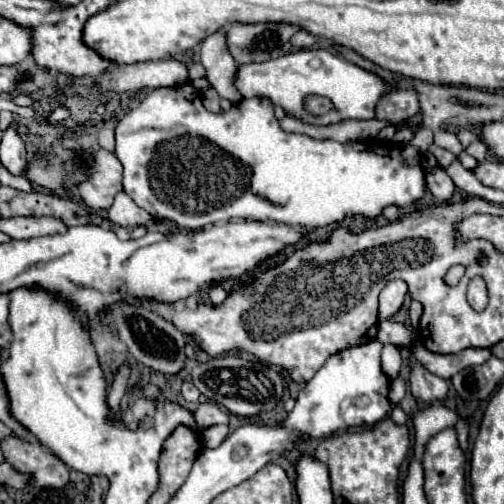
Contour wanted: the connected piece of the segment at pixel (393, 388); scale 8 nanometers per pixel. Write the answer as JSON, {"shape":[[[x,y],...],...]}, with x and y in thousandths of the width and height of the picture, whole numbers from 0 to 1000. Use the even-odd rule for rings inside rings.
{"shape":[[[790,748],[790,752],[782,752],[778,756],[778,764],[774,764],[774,800],[794,800],[794,792],[802,788],[802,780],[806,780],[806,768],[802,768],[802,760],[798,760],[798,752]]]}

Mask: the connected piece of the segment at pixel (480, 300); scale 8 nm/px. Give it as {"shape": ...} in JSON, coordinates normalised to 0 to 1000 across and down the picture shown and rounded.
{"shape":[[[937,554],[929,565],[929,601],[944,613],[956,617],[968,601],[968,585],[964,585],[964,565],[960,554]]]}

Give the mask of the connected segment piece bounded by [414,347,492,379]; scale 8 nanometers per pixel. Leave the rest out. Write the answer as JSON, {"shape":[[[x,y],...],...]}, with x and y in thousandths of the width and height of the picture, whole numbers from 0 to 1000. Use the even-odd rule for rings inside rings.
{"shape":[[[829,688],[821,696],[821,712],[829,712],[853,740],[877,752],[893,752],[933,724],[956,724],[964,712],[972,712],[972,704],[976,700],[968,692],[921,692],[897,704],[869,704],[845,688]]]}

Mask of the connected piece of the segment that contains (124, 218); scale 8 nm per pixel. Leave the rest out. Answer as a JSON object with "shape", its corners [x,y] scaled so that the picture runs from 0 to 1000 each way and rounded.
{"shape":[[[250,383],[230,387],[226,407],[214,415],[214,435],[238,450],[294,446],[302,438],[302,431],[290,419],[282,419]]]}

